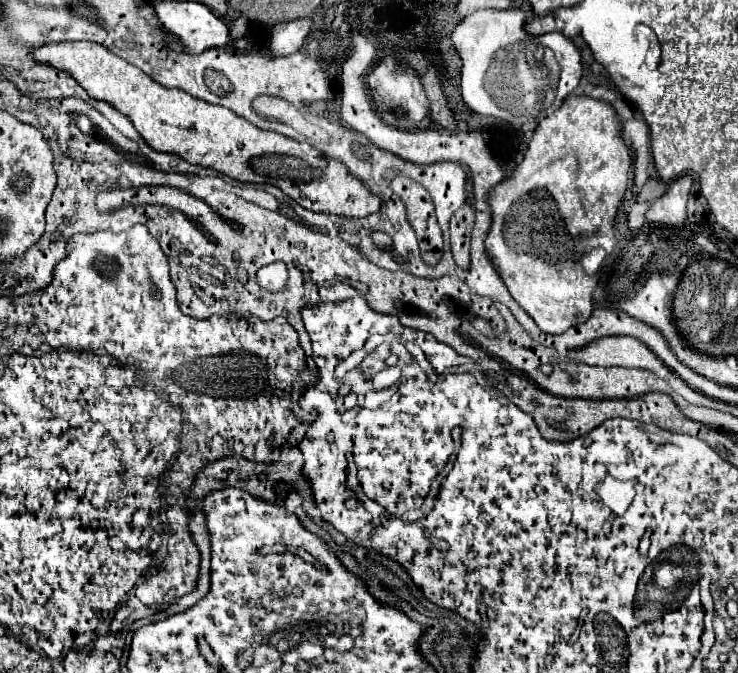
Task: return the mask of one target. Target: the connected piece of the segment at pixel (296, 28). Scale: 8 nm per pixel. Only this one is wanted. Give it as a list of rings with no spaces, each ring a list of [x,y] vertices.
[[[310,18],[304,20],[292,20],[292,22],[280,22],[270,32],[270,52],[274,56],[288,56],[300,50],[304,44],[304,38],[310,32]]]

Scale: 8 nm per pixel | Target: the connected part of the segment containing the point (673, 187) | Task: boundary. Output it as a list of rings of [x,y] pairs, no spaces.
[[[688,174],[678,176],[666,188],[666,192],[652,202],[646,218],[654,224],[682,226],[686,220],[686,202],[692,194],[692,178]]]

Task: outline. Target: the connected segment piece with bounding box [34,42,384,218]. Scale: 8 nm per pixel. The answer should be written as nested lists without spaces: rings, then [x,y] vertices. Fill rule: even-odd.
[[[96,42],[46,44],[34,50],[34,58],[58,70],[70,72],[92,98],[106,100],[116,106],[116,110],[134,122],[146,144],[158,152],[178,154],[190,164],[210,166],[240,182],[272,184],[312,212],[364,218],[368,214],[376,214],[384,202],[378,194],[372,194],[360,178],[352,176],[344,162],[326,158],[308,142],[296,142],[282,134],[260,130],[228,108],[192,98],[182,90],[164,88],[142,74],[142,70],[114,56]]]

